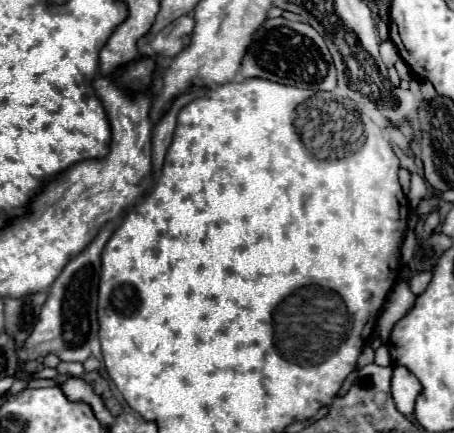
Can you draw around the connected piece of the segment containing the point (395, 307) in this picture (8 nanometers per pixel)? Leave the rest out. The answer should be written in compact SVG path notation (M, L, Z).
M397 281L397 285L391 289L391 293L385 301L385 307L381 311L381 317L379 317L379 337L383 341L389 339L389 333L393 329L393 325L411 311L415 299L417 297L409 291L409 283L407 281Z

